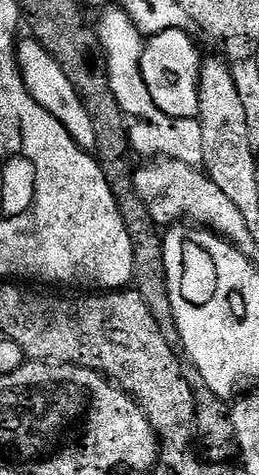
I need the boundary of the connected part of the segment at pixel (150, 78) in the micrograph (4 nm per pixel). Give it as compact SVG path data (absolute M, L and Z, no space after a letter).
M186 30L163 31L146 39L141 56L141 76L153 104L174 118L195 118L199 112L201 53Z

